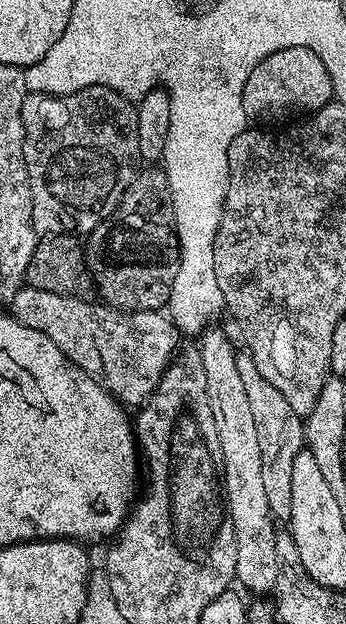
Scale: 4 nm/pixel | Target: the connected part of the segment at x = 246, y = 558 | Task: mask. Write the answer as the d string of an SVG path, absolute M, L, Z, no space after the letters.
M216 326L208 327L206 331L202 333L201 339L203 339L203 341L199 344L199 364L203 367L203 384L207 387L207 404L211 407L211 420L215 423L215 436L219 439L219 452L217 448L217 456L221 461L221 495L225 501L225 508L229 513L229 519L231 519L233 526L235 527L235 541L237 542L237 566L235 567L235 580L238 581L238 583L243 583L249 591L257 592L253 594L271 594L276 591L275 583L279 577L277 542L275 541L275 537L277 535L277 524L272 517L271 511L269 510L269 502L265 499L265 485L261 478L261 445L259 438L257 438L257 422L253 422L253 413L249 407L249 397L245 395L245 382L241 382L241 370L237 370L237 349L231 345L230 338L227 337L221 329L215 327Z

